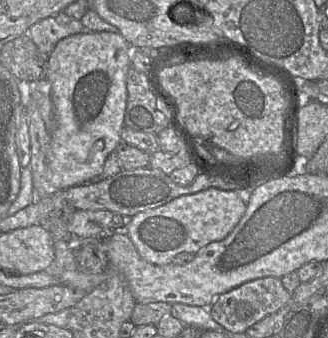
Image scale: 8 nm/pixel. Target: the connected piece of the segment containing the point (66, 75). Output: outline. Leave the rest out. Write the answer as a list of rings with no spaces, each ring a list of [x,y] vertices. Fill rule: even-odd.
[[[86,31],[60,40],[46,60],[46,79],[34,84],[35,89],[46,89],[55,107],[57,127],[51,133],[47,154],[48,181],[56,189],[67,189],[90,182],[99,175],[108,155],[116,150],[121,140],[127,105],[126,77],[131,66],[131,44],[120,34]]]

